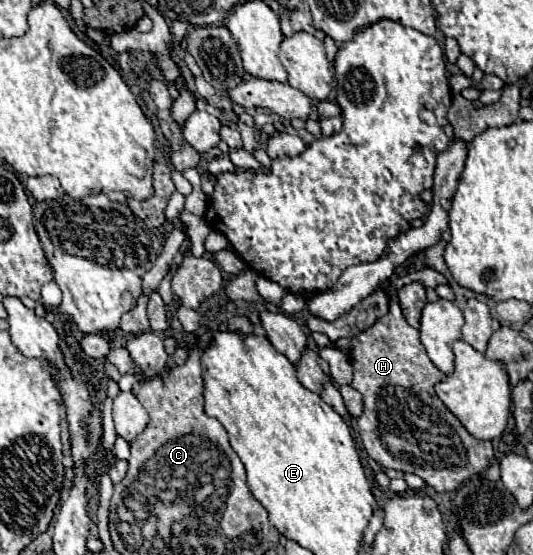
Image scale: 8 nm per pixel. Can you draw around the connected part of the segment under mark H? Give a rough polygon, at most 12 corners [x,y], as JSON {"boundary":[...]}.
{"boundary":[[398,307],[348,349],[384,469],[456,491],[494,457]]}

